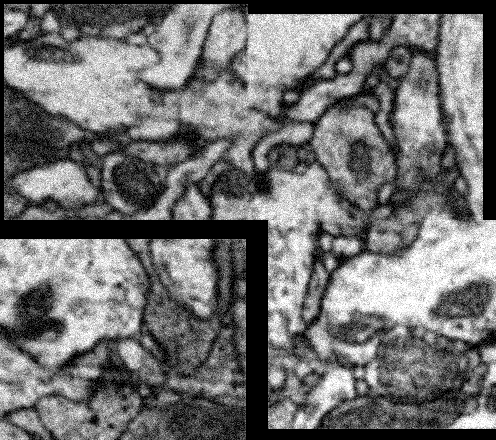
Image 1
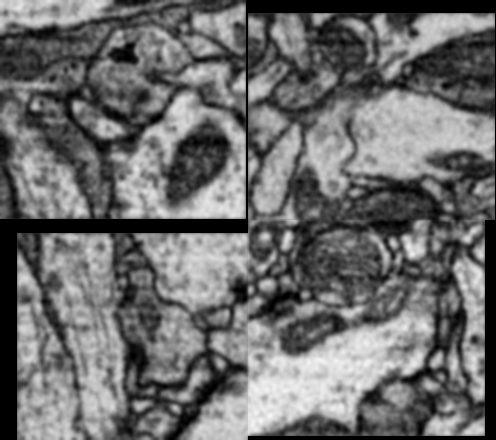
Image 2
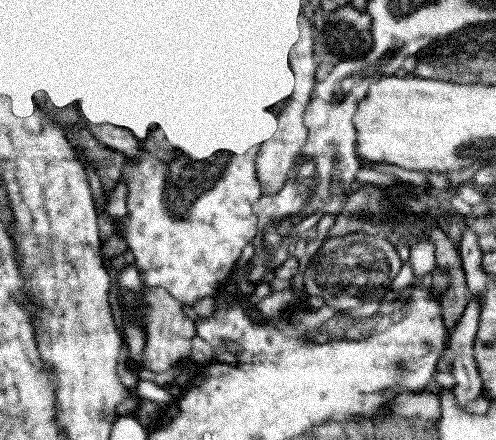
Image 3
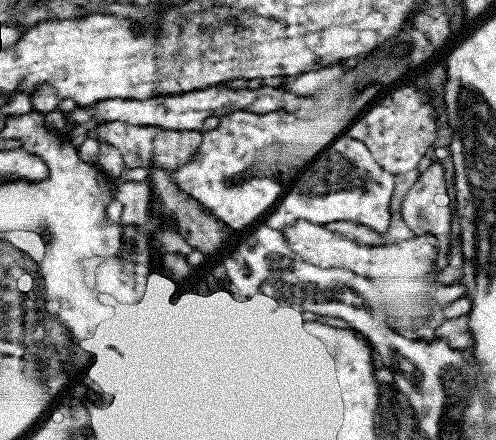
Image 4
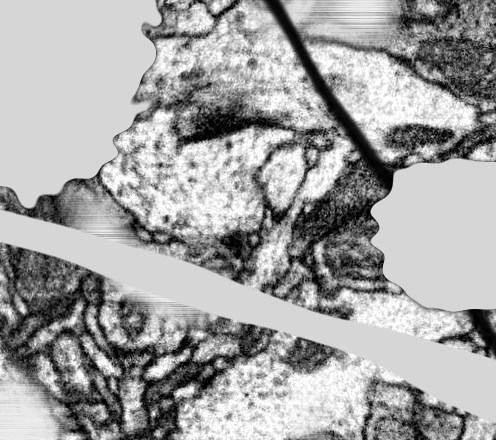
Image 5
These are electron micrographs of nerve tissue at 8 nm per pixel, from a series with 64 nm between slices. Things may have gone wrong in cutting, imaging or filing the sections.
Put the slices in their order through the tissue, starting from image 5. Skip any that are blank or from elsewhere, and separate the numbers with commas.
5, 1, 2, 3, 4

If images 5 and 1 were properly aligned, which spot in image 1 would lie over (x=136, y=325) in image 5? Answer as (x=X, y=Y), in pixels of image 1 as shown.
(x=356, y=155)

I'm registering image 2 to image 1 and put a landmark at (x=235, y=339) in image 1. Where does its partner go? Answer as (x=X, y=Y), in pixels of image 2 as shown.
(x=0, y=147)

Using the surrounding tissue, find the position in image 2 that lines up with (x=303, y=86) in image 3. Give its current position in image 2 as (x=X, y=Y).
(x=302, y=98)

